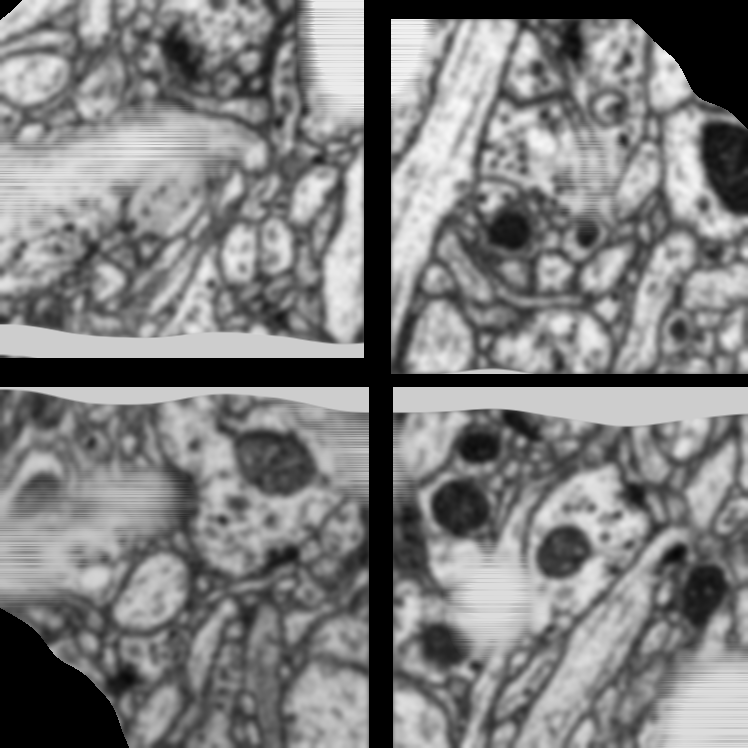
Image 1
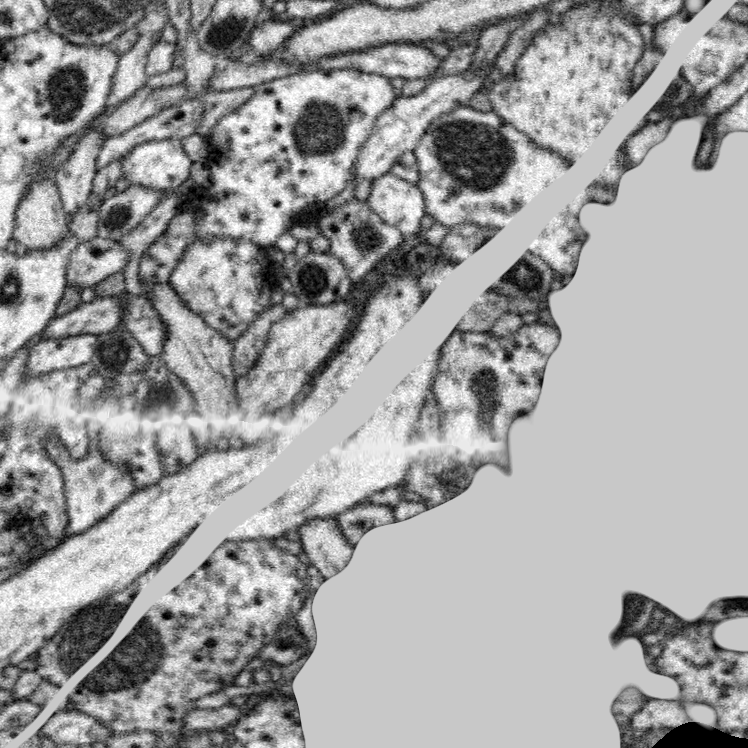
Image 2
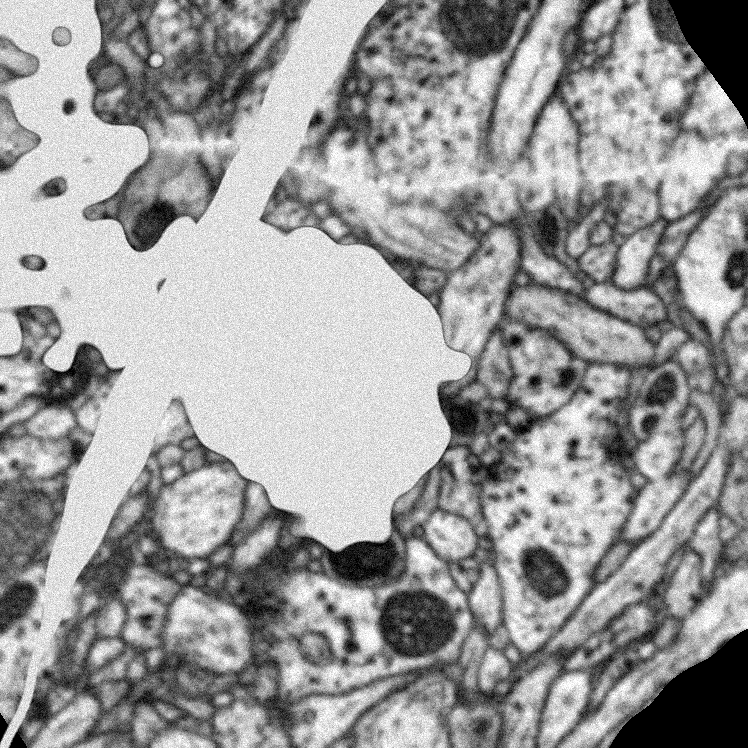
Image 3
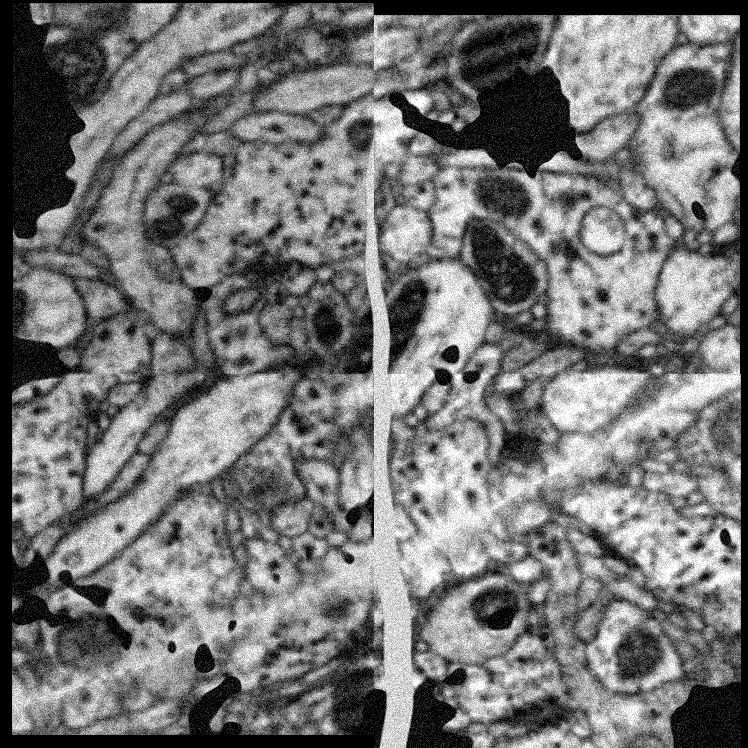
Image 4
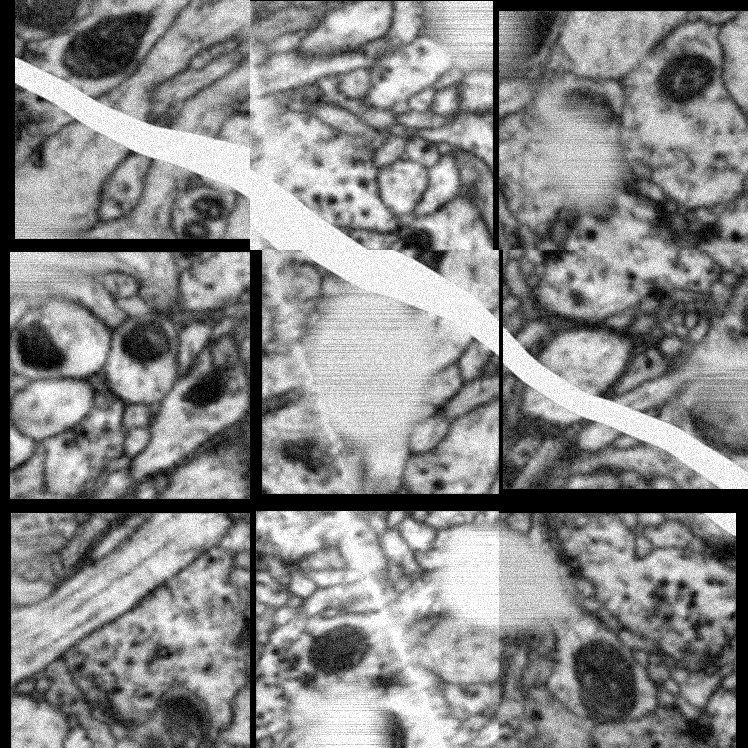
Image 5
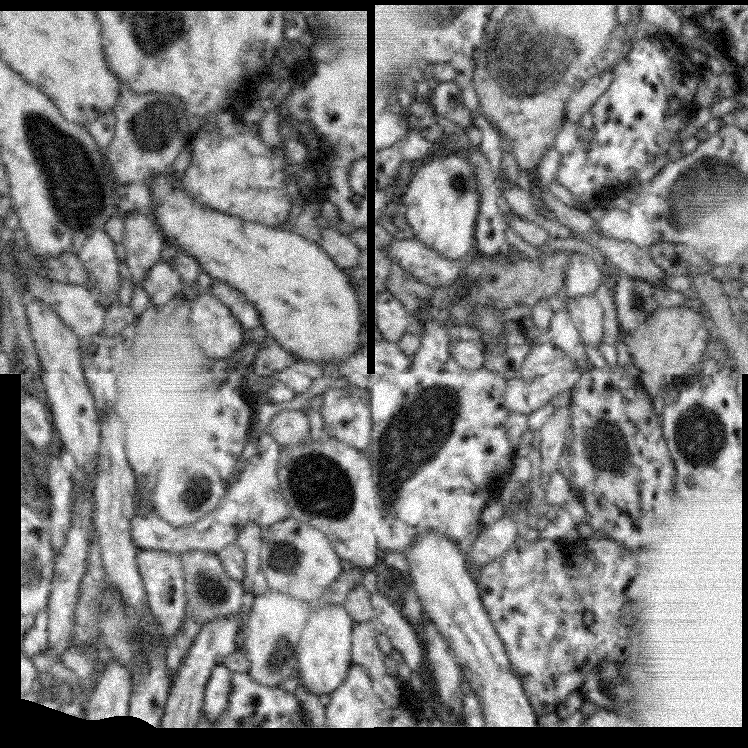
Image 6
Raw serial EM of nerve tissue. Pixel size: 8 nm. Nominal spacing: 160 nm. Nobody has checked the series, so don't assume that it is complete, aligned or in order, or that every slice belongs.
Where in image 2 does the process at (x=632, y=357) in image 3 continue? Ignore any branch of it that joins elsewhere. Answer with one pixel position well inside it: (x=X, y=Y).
(x=202, y=357)

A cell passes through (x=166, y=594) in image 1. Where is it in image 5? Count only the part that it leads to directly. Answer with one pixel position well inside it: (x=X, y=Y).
(x=576, y=367)

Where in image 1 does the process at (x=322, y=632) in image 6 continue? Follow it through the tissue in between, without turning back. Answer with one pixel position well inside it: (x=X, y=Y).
(x=674, y=71)

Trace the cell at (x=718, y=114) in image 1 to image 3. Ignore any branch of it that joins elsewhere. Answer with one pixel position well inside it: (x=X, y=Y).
(x=728, y=252)

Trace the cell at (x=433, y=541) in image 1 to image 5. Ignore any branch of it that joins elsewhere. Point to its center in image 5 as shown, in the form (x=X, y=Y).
(x=402, y=183)

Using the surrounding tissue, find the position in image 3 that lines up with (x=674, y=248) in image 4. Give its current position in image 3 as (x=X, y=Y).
(x=240, y=669)

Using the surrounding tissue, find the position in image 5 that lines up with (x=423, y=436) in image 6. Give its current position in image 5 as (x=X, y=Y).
(x=311, y=466)

